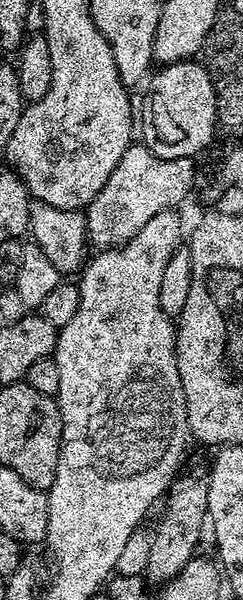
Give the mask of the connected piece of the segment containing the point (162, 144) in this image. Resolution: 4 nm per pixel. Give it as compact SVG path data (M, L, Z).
M196 60L169 62L155 74L156 71L147 83L148 99L138 110L138 134L144 137L141 138L142 145L153 159L197 156L211 144L218 131L216 89L207 65Z

